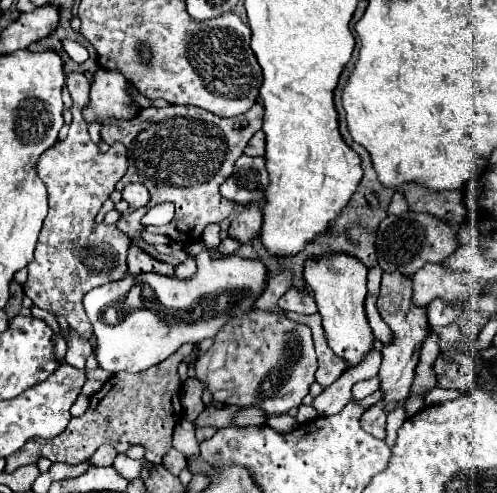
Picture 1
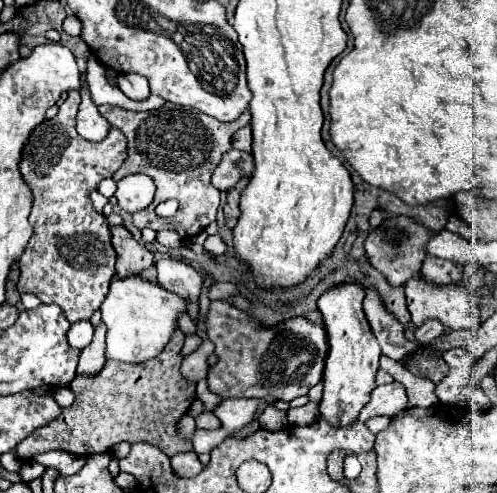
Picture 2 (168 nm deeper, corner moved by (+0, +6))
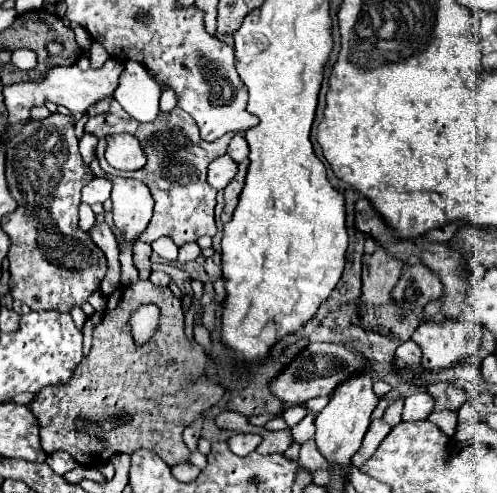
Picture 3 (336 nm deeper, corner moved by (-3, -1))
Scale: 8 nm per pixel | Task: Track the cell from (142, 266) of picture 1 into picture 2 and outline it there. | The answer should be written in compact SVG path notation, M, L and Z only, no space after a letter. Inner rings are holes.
M110 226L112 246L116 250L116 276L118 280L140 274L144 268L154 264L154 256L150 250L140 246L124 226Z

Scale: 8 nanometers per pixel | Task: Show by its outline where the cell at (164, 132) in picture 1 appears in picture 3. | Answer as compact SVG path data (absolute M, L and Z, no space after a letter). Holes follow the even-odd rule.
M117 101L111 103L109 113L89 117L85 129L99 137L99 145L97 145L95 155L99 159L99 165L103 171L117 175L117 177L135 177L151 189L151 195L155 195L155 213L153 213L149 227L143 231L145 243L151 243L151 241L167 235L175 241L177 247L181 247L189 241L197 241L203 235L213 237L217 233L213 209L217 203L218 191L209 187L209 183L207 183L207 167L213 159L225 155L227 145L233 139L233 135L223 135L221 139L207 143L199 137L199 129L195 125L195 119L179 107L175 107L169 113L159 113L157 119L151 123L139 123L129 113L125 113ZM117 133L129 133L129 135L135 135L139 139L139 143L147 155L147 165L143 169L129 173L129 171L113 169L107 163L105 135L117 135Z

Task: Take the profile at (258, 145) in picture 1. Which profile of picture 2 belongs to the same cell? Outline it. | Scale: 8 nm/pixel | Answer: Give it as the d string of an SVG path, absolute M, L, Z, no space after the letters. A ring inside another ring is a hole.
M244 126L244 128L234 132L234 136L232 136L232 148L244 150L244 152L252 150L252 132L250 132L250 126Z

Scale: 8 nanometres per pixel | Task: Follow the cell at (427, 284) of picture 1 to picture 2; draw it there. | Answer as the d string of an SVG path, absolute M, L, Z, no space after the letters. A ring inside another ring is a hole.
M420 276L412 278L406 284L406 300L408 310L412 314L412 322L422 326L426 320L440 320L446 330L478 330L480 328L480 314L478 314L478 298L472 296L466 286L442 286L434 288L434 284L426 284Z

